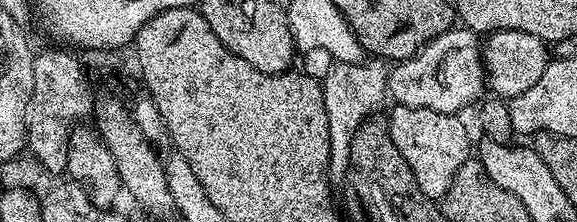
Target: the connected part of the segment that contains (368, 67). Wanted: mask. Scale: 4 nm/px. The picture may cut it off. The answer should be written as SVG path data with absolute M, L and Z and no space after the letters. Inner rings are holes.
M371 58L366 62L357 64L332 63L329 74L323 79L323 105L329 124L329 150L331 157L327 163L329 176L332 181L339 182L346 177L349 160L349 146L353 134L366 120L372 119L382 102L383 96L388 95L387 77L388 69L384 61ZM368 63L368 64L367 64Z

